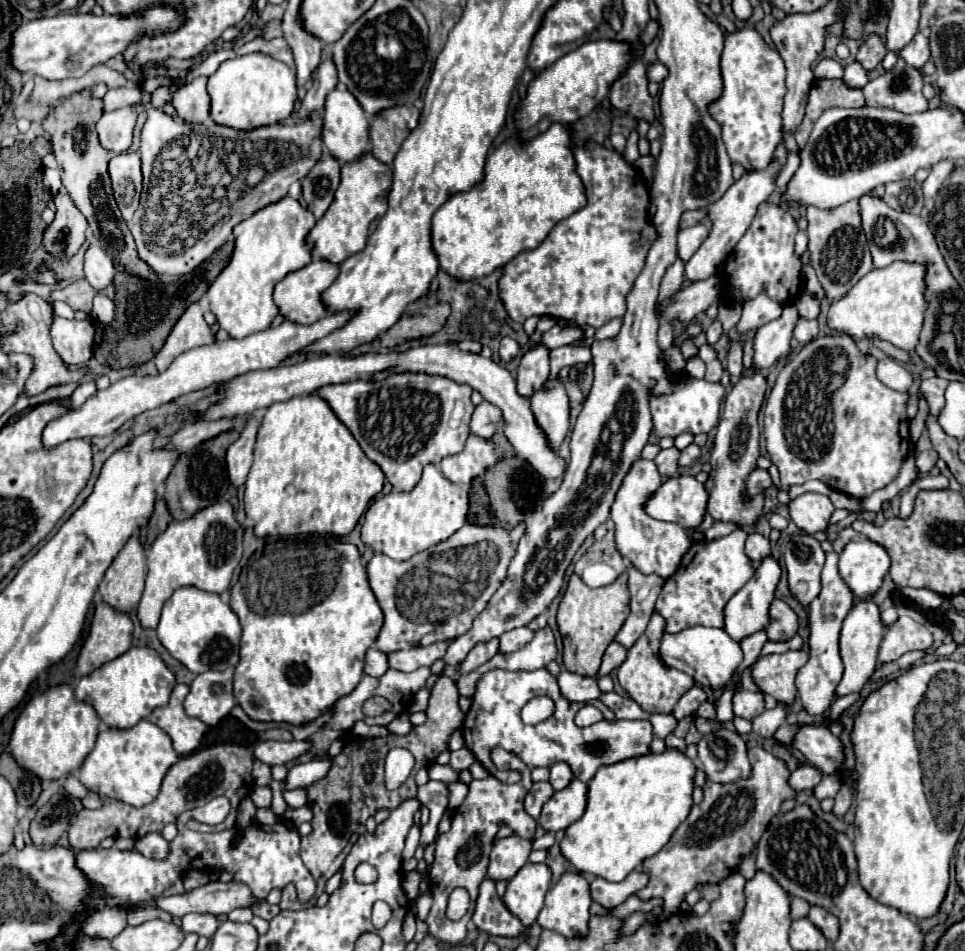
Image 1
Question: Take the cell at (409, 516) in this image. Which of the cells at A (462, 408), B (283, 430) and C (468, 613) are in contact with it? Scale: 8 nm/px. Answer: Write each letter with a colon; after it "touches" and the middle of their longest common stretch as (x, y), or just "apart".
A: touches (418, 480)
B: touches (370, 502)
C: touches (419, 551)

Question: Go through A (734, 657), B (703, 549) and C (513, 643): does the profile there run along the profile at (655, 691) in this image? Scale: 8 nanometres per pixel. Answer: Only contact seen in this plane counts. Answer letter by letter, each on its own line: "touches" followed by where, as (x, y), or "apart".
A: touches (672, 666)
B: touches (663, 620)
C: apart

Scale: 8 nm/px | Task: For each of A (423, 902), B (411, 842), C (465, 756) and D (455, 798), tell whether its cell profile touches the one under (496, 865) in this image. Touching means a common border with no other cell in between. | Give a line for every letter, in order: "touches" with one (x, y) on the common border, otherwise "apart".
A: apart
B: apart
C: apart
D: apart

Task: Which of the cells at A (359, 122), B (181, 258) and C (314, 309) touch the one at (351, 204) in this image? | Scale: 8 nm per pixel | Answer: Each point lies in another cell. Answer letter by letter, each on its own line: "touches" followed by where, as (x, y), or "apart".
A: touches (356, 158)
B: apart
C: touches (327, 259)

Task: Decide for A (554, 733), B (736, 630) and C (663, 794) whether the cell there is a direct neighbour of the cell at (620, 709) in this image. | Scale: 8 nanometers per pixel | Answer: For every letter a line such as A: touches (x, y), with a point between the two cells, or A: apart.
A: touches (619, 717)
B: apart
C: apart

